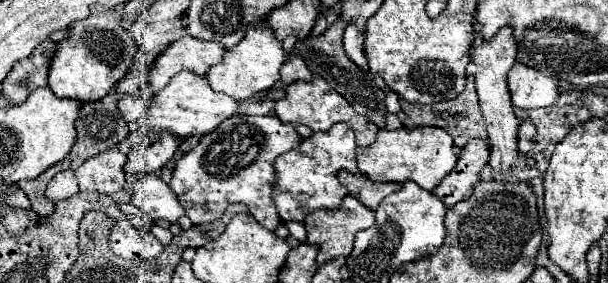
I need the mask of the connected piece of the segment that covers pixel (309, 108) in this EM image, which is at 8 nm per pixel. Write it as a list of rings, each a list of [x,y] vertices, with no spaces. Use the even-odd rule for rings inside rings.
[[[313,77],[311,81],[295,81],[285,89],[285,93],[287,95],[275,103],[275,115],[283,123],[301,123],[301,125],[311,127],[313,131],[327,131],[337,121],[343,121],[355,131],[355,139],[359,147],[369,147],[375,141],[377,127],[371,125],[363,115],[355,113],[351,105],[347,103],[347,99],[335,93],[335,89],[331,89],[327,81],[323,81],[323,77]]]

